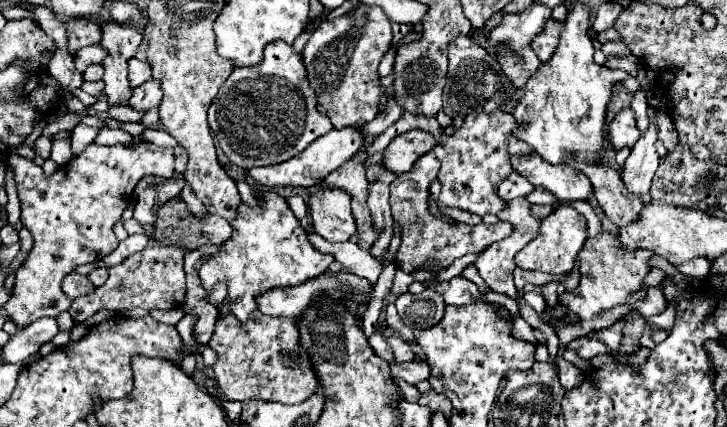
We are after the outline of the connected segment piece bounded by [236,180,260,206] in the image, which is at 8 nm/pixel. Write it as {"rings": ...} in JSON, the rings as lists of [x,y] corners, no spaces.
{"rings":[[[244,180],[236,181],[236,186],[238,186],[238,192],[240,192],[240,196],[242,196],[242,202],[246,202],[246,204],[250,204],[250,206],[256,206],[256,204],[260,204],[260,200],[256,200],[254,198],[254,188],[252,186],[248,186]]]}

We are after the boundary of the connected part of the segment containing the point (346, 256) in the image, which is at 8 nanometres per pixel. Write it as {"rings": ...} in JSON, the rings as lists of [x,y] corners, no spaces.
{"rings":[[[314,232],[310,234],[310,242],[320,252],[334,256],[334,262],[332,262],[332,272],[334,274],[352,272],[352,274],[372,282],[372,286],[376,284],[376,280],[382,272],[382,262],[378,258],[372,258],[372,254],[368,254],[368,250],[362,250],[354,242],[344,242],[344,244],[328,242],[328,240],[324,240],[322,236],[318,236]]]}

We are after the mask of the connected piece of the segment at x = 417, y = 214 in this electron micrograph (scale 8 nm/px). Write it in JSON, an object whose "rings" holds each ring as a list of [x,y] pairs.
{"rings":[[[432,152],[424,154],[422,158],[416,160],[410,172],[400,174],[396,182],[390,186],[390,206],[392,206],[392,216],[394,220],[402,226],[402,244],[396,254],[396,264],[404,272],[412,274],[420,270],[422,266],[430,266],[432,262],[438,262],[442,268],[448,268],[456,258],[462,258],[464,254],[480,254],[484,252],[490,244],[506,238],[512,234],[512,224],[510,222],[496,222],[496,224],[478,224],[478,226],[468,226],[462,222],[444,222],[430,214],[428,208],[428,188],[436,180],[440,162]]]}

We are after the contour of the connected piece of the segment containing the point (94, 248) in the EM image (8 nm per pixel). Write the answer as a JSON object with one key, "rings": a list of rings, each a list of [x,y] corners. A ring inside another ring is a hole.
{"rings":[[[88,144],[86,150],[72,160],[68,160],[64,166],[58,166],[58,170],[50,176],[46,176],[41,166],[12,152],[8,158],[8,164],[14,172],[14,182],[20,198],[20,224],[22,228],[30,230],[34,238],[34,248],[30,250],[26,262],[16,270],[14,274],[14,290],[12,298],[8,300],[6,312],[10,320],[22,328],[24,324],[32,324],[34,320],[42,316],[58,316],[60,312],[68,310],[72,300],[62,292],[60,284],[62,278],[72,272],[80,264],[88,264],[94,260],[102,260],[108,256],[116,246],[118,240],[112,232],[112,226],[116,220],[120,220],[122,212],[126,210],[130,196],[136,188],[136,184],[148,176],[150,172],[154,176],[170,178],[174,174],[174,156],[170,148],[170,162],[166,162],[168,150],[160,146],[132,146],[132,144],[116,144],[116,146],[100,146],[100,144]]]}

